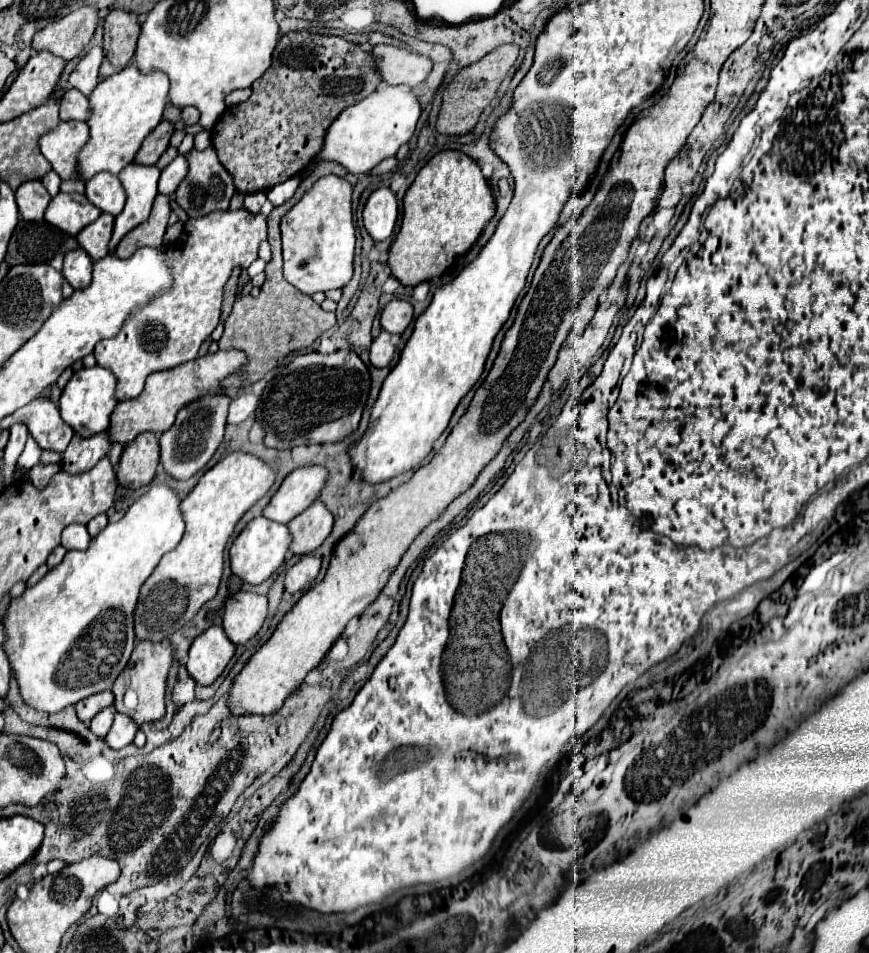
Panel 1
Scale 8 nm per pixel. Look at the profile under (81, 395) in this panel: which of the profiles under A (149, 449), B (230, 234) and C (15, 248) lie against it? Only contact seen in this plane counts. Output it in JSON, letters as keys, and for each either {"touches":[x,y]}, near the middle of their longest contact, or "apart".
{"A":"apart","B":{"touches":[112,375]},"C":"apart"}

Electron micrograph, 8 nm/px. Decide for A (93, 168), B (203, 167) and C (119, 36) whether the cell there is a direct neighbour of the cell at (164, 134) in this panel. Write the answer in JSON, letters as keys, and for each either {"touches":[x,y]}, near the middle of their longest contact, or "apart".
{"A":{"touches":[142,141]},"B":"apart","C":"apart"}

